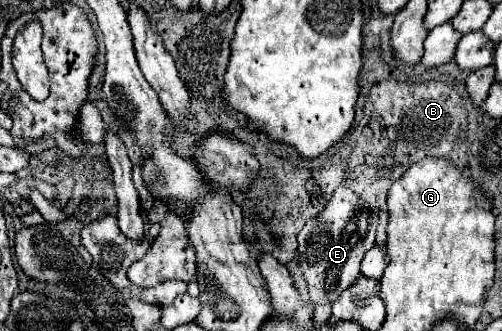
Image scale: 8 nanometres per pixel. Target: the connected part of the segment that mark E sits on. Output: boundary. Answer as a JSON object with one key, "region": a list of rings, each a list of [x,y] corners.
{"region":[[[338,187],[322,213],[306,221],[304,229],[298,233],[298,265],[308,283],[312,303],[334,303],[344,289],[354,285],[364,253],[374,247],[376,217],[378,215],[348,187]]]}

